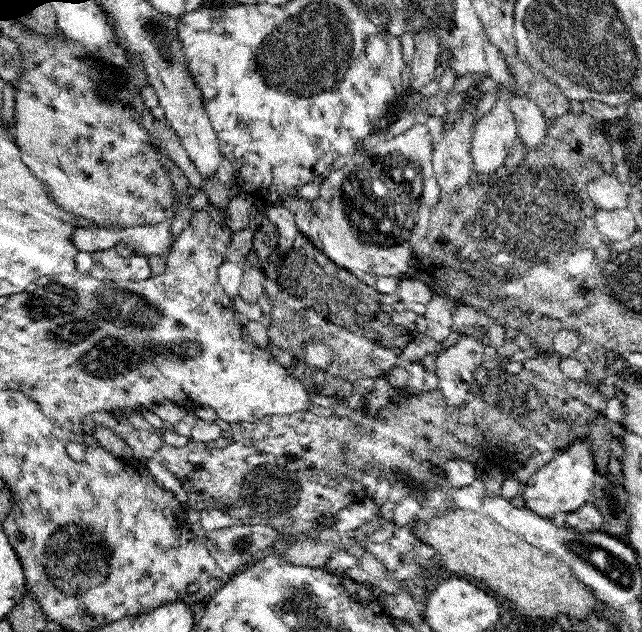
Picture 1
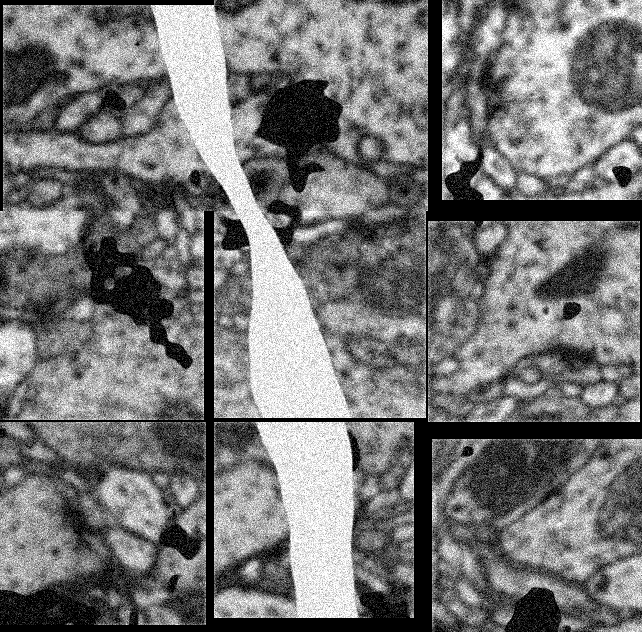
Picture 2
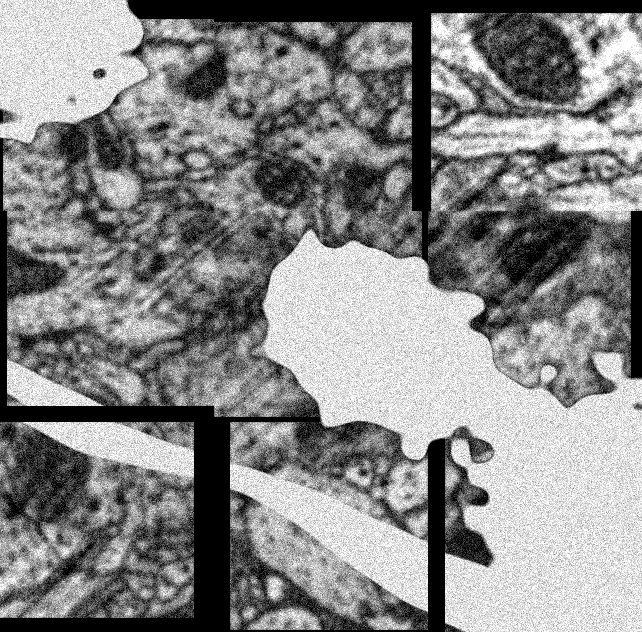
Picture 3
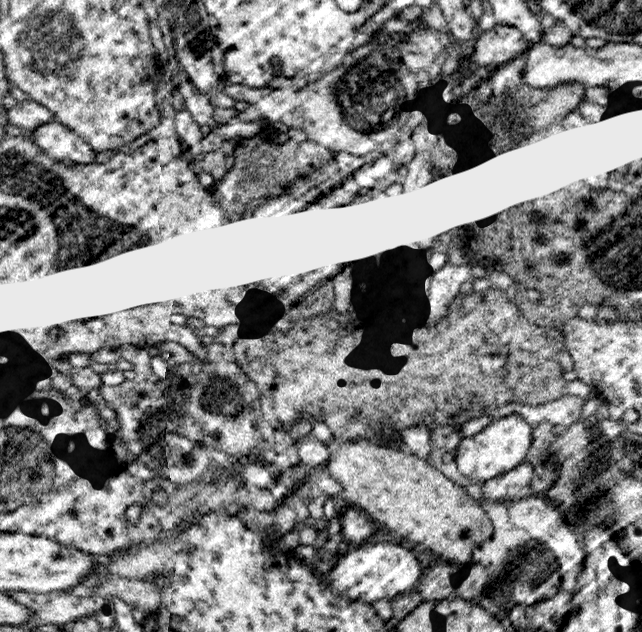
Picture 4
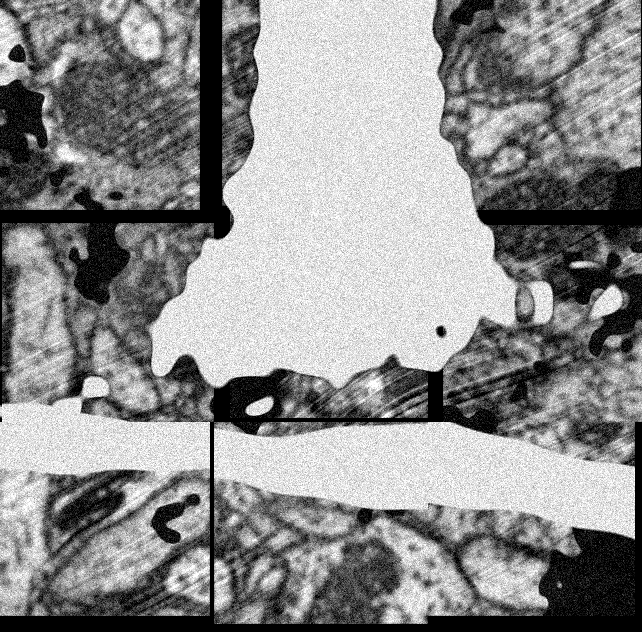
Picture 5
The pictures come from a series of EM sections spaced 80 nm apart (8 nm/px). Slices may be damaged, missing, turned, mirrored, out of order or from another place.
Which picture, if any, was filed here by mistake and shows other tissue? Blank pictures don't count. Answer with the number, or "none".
none

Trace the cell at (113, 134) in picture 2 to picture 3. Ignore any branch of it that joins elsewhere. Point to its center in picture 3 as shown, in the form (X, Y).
(405, 122)

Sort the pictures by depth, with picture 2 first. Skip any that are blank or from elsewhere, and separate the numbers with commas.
2, 3, 4, 1, 5

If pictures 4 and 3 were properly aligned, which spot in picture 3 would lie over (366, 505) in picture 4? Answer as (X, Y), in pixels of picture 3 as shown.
(284, 565)

